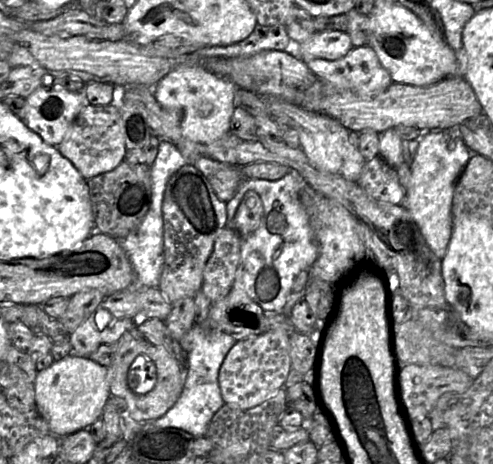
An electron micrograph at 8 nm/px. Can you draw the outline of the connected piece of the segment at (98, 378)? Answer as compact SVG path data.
M72 354L37 371L34 387L36 409L48 424L51 434L58 438L82 430L102 416L110 397L107 367Z

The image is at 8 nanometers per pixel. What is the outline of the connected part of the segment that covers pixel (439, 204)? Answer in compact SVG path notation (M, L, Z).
M446 130L423 132L410 164L410 179L401 204L417 223L432 252L442 259L452 236L454 220L452 200L455 184L468 163L472 152L458 135Z

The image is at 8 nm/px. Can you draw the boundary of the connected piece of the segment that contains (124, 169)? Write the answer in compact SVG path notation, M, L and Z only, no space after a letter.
M122 161L113 170L87 181L97 231L116 239L123 239L139 226L151 203L150 172L151 166L146 163L132 165Z

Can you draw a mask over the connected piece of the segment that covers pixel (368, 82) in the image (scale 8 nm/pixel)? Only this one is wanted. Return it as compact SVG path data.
M370 46L355 47L343 58L334 61L313 59L305 62L319 79L328 82L339 90L352 91L358 95L372 96L386 90L394 83Z

